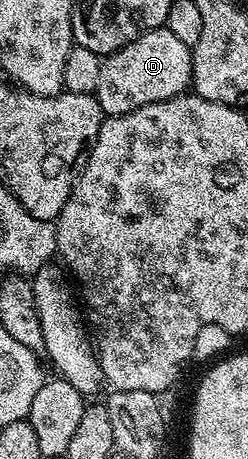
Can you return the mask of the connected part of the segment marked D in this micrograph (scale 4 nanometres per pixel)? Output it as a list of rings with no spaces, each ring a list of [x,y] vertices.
[[[167,27],[142,32],[127,46],[104,57],[99,70],[99,86],[95,93],[105,116],[127,114],[151,102],[170,100],[182,95],[193,79],[193,54],[191,49]]]

